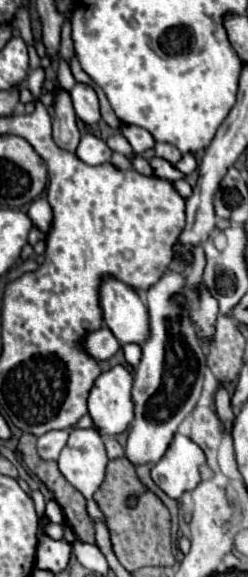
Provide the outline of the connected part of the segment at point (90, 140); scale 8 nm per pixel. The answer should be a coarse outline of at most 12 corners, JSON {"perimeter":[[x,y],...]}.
{"perimeter":[[84,134],[76,156],[90,164],[110,162],[112,150],[94,136]]}

